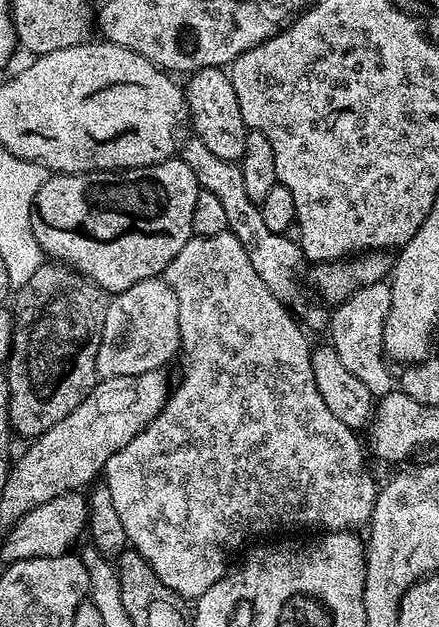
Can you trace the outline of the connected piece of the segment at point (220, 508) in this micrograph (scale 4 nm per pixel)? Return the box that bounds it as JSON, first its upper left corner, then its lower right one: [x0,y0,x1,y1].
[105,232,377,600]

